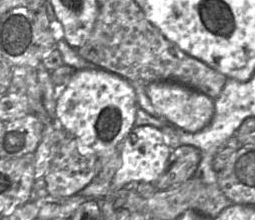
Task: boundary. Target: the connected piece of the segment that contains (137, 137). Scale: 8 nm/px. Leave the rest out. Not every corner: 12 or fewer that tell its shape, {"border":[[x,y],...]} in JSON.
{"border":[[134,126],[110,190],[154,184],[170,153],[161,129]]}

